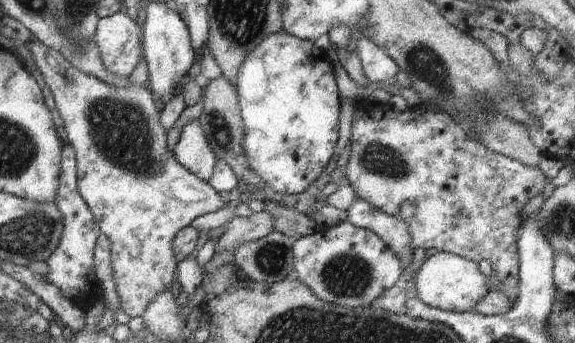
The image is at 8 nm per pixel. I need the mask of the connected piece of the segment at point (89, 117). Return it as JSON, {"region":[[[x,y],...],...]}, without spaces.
{"region":[[[37,39],[27,41],[24,46],[54,95],[67,141],[75,150],[79,195],[93,214],[100,233],[111,242],[112,279],[121,308],[131,318],[142,316],[149,303],[153,303],[161,291],[171,291],[177,281],[178,261],[173,255],[172,243],[175,235],[181,231],[181,195],[189,195],[189,191],[193,191],[193,183],[201,183],[201,187],[209,187],[209,191],[215,189],[187,171],[169,151],[166,131],[159,121],[162,111],[155,107],[147,87],[133,84],[129,87],[111,87],[101,79],[79,71],[59,51],[43,45]]]}

